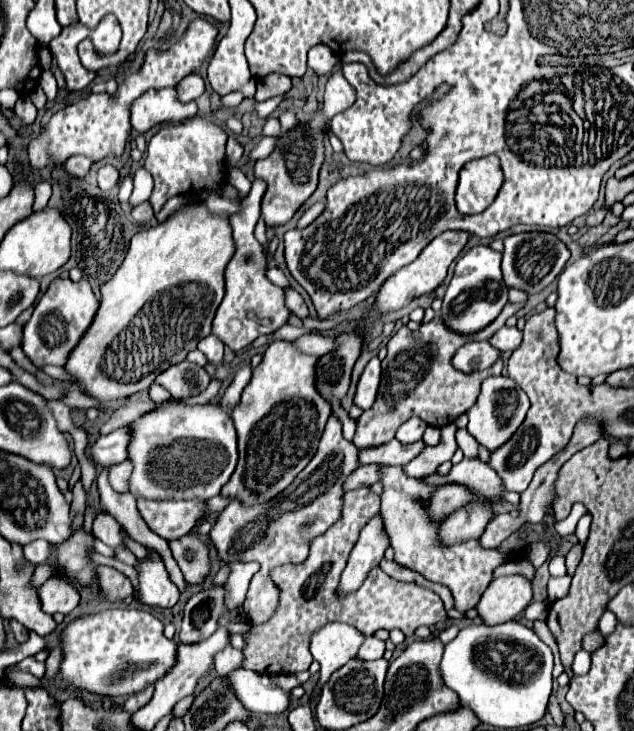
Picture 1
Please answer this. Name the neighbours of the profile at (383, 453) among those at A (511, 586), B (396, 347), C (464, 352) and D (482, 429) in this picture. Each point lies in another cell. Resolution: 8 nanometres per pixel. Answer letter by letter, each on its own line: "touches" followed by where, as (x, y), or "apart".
A: apart
B: touches (377, 446)
C: apart
D: apart

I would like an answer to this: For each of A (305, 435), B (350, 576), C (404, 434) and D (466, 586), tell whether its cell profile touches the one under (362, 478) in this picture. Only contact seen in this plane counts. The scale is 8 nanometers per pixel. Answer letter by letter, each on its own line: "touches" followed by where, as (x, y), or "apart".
A: apart
B: apart
C: apart
D: touches (379, 472)

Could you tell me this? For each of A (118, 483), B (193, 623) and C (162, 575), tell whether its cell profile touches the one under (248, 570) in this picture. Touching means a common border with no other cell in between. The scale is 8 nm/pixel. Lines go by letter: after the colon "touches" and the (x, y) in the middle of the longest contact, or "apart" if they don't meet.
A: apart
B: touches (224, 597)
C: apart

